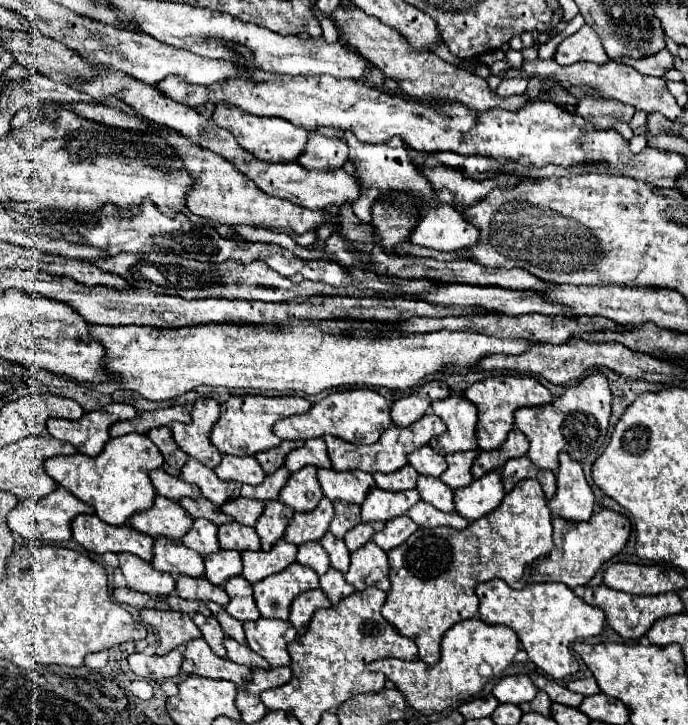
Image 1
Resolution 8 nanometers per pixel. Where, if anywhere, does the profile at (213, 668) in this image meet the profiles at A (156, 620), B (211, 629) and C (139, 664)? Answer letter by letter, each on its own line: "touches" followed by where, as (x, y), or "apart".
A: touches (192, 639)
B: touches (212, 649)
C: touches (182, 660)

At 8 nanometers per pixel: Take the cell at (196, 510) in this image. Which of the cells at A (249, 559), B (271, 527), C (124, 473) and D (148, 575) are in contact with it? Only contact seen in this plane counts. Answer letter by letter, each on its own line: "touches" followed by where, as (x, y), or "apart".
A: apart
B: apart
C: apart
D: apart

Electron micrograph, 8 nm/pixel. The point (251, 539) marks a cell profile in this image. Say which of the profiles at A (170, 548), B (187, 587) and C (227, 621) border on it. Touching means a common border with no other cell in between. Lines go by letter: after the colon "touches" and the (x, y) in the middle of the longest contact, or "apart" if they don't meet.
A: apart
B: apart
C: apart

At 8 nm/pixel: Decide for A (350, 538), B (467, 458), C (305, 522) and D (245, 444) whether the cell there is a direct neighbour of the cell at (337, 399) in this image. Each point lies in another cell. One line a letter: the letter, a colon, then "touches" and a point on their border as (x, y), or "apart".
A: apart
B: apart
C: apart
D: touches (287, 417)

